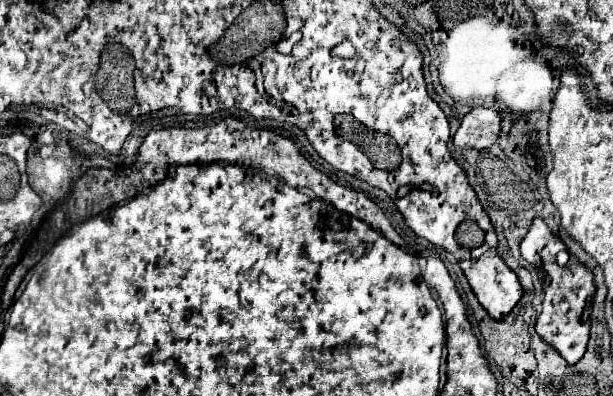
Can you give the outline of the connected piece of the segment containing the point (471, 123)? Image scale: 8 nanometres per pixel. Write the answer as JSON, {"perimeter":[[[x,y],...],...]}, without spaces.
{"perimeter":[[[474,107],[464,119],[454,135],[454,147],[474,147],[486,149],[494,145],[500,137],[500,115],[494,109]]]}

